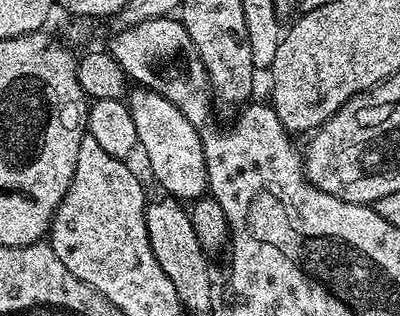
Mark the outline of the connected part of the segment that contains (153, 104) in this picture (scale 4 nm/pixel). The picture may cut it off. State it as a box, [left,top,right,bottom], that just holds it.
[126,87,208,203]

